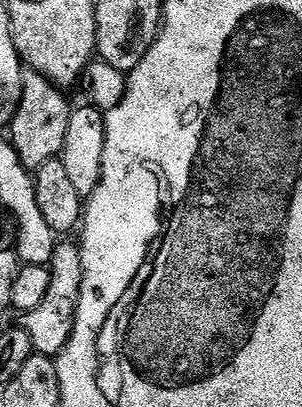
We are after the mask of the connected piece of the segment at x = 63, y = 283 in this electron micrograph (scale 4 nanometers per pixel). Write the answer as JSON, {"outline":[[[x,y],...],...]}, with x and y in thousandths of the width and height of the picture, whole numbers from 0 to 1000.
{"outline":[[[232,595],[182,602],[179,627],[166,641],[166,695],[159,727],[146,727],[146,747],[116,762],[89,762],[70,774],[70,808],[106,826],[116,862],[156,875],[189,875],[245,813],[245,786],[258,779],[258,740],[272,725],[272,617]]]}

